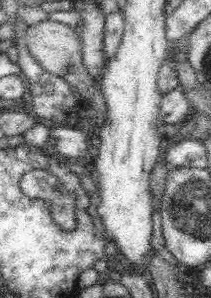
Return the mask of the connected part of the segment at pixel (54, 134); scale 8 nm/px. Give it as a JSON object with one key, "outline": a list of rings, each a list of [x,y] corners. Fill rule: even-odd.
{"outline":[[[75,124],[51,127],[49,135],[50,142],[61,155],[71,160],[87,159],[89,163],[93,163],[90,141],[87,141],[87,136],[80,127]]]}

